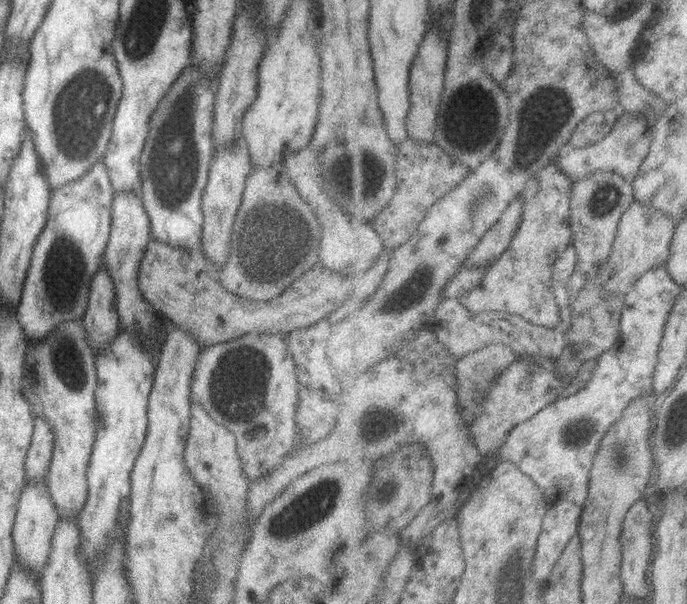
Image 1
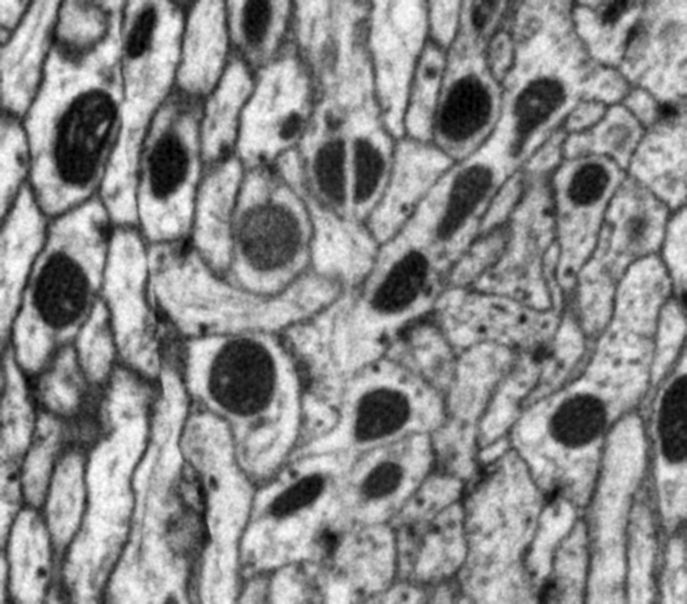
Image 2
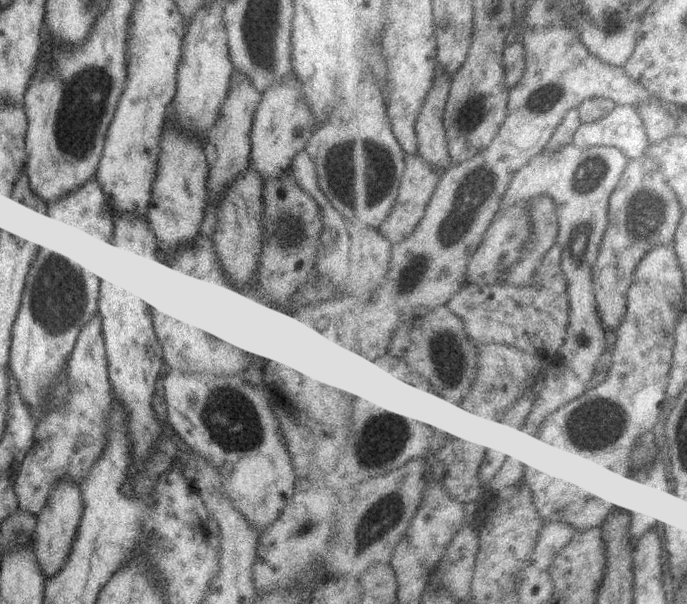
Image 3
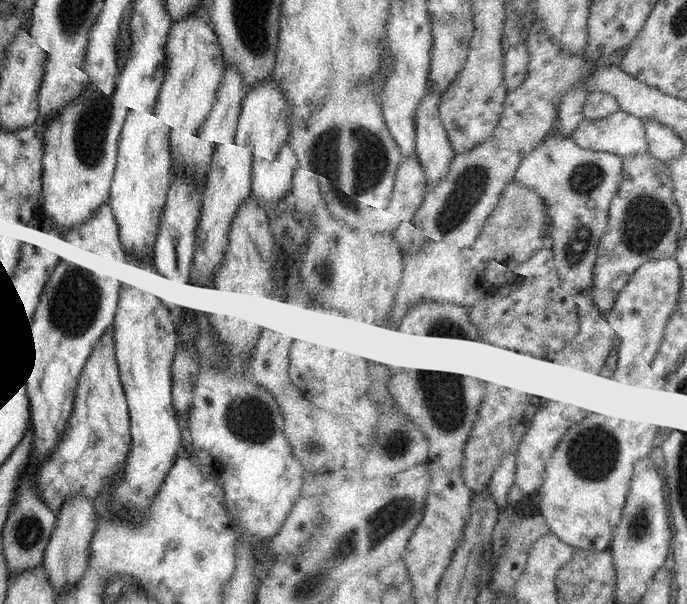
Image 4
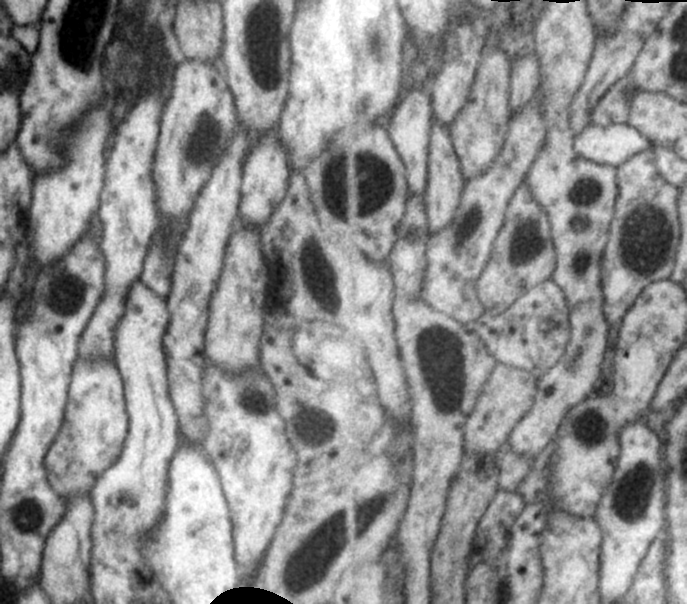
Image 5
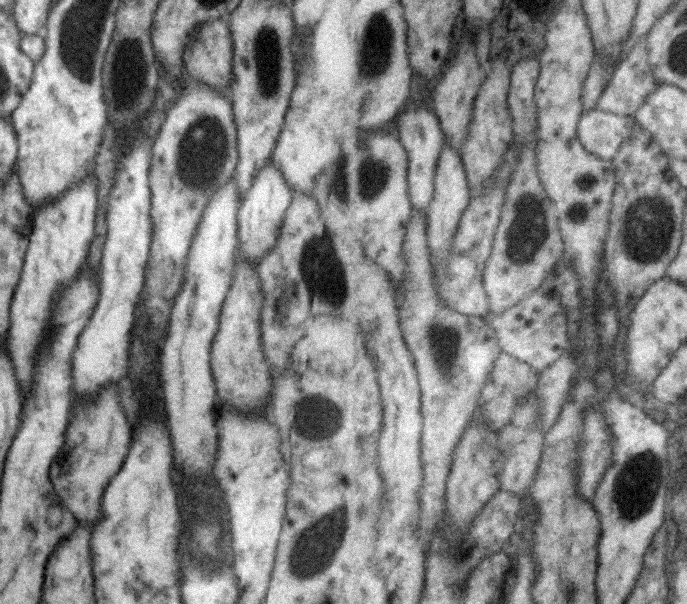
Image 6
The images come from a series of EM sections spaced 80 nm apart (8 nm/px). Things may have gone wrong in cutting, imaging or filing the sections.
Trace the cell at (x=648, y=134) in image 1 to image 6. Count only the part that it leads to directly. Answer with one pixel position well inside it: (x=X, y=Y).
(x=603, y=134)

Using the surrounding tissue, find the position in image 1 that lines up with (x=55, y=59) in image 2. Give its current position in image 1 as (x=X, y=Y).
(x=51, y=39)

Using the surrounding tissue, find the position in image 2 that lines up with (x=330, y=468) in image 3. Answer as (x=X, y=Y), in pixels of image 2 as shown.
(x=334, y=436)

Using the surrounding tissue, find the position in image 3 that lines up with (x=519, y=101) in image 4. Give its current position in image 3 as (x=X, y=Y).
(x=523, y=104)

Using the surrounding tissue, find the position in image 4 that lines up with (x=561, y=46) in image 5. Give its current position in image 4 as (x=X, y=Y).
(x=557, y=39)

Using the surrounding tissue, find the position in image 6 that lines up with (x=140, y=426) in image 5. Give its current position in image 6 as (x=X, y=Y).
(x=139, y=435)

